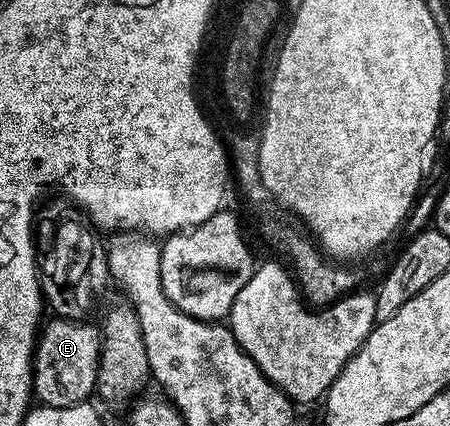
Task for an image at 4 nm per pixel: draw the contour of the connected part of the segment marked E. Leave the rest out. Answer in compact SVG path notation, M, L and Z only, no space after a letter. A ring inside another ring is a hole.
M50 317L40 327L33 355L33 392L42 407L67 408L86 401L97 389L97 369L101 359L101 327L92 321L72 322Z

